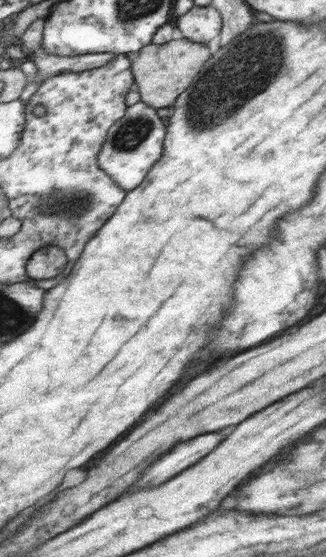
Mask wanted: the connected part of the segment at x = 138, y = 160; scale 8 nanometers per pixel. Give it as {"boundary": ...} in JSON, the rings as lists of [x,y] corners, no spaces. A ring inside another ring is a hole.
{"boundary":[[[142,100],[130,105],[127,119],[120,119],[110,129],[107,141],[98,157],[98,164],[128,193],[141,186],[154,165],[165,153],[167,127],[157,109]]]}

